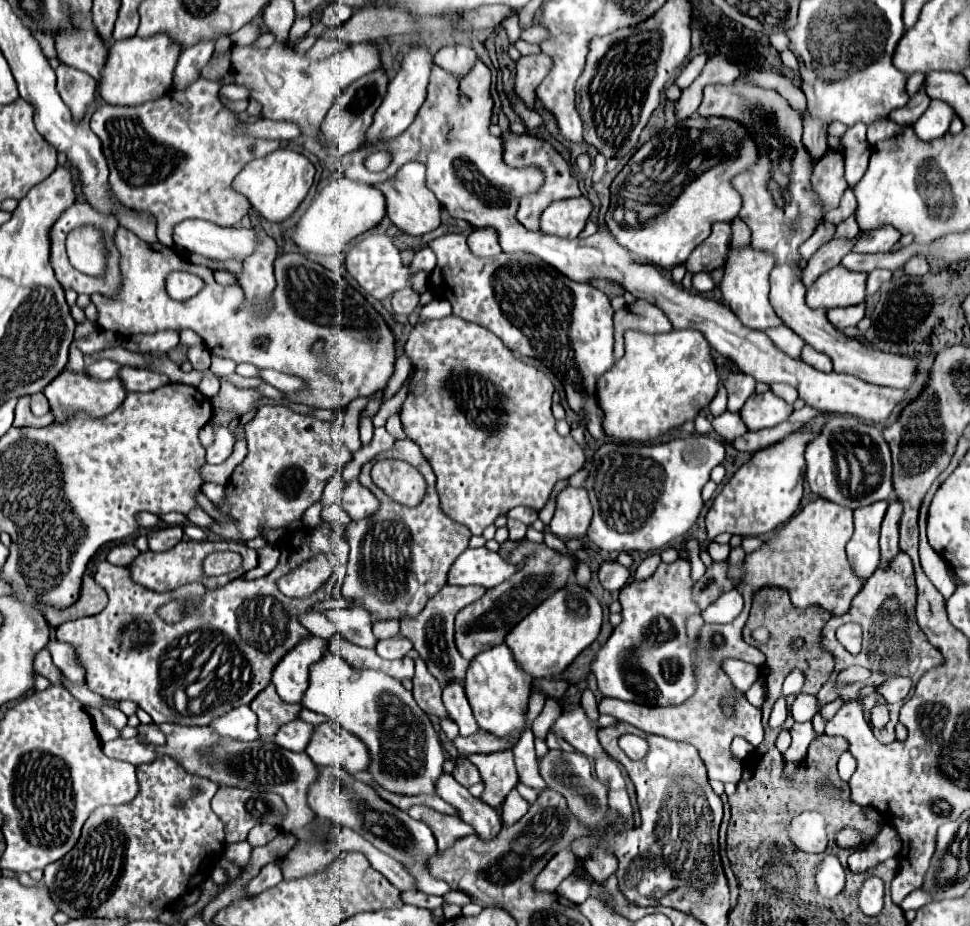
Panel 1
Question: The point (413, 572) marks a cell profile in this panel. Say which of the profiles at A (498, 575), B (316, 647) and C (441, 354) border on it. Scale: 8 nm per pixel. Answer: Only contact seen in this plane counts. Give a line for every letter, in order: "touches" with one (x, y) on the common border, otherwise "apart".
A: touches (454, 562)
B: apart
C: touches (436, 487)

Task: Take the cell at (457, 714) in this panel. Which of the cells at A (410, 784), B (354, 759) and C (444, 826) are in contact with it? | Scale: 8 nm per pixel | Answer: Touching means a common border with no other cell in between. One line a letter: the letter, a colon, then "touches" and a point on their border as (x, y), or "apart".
A: apart
B: apart
C: apart

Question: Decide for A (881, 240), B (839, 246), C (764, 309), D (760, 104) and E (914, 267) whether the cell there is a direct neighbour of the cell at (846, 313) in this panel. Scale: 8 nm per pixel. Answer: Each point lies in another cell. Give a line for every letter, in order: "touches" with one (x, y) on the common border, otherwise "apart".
A: apart
B: apart
C: apart
D: touches (830, 322)
E: apart

